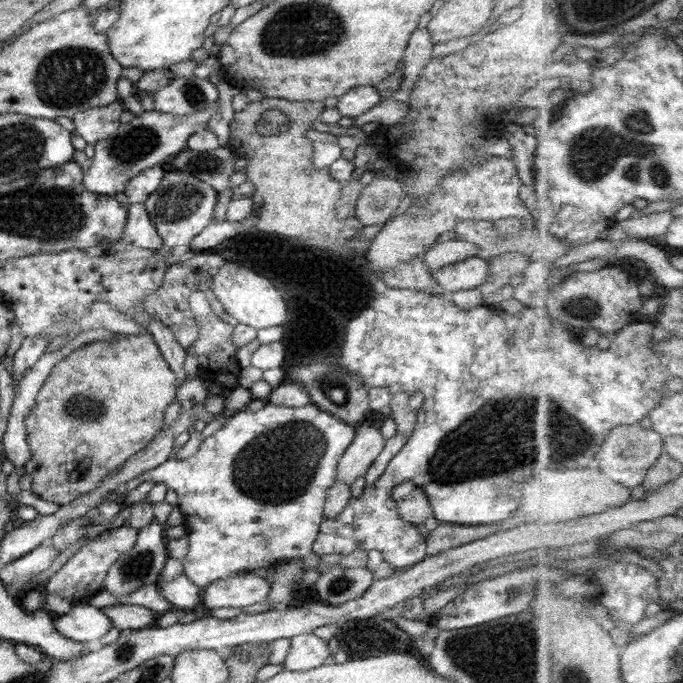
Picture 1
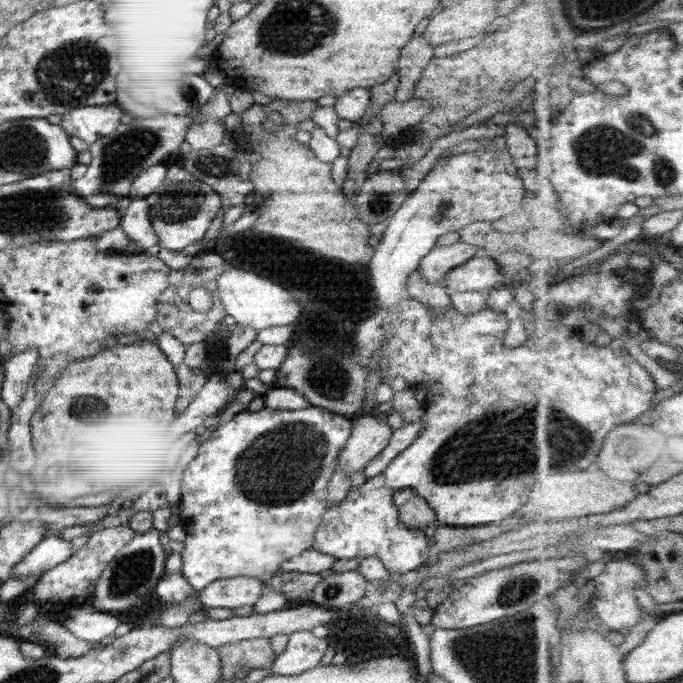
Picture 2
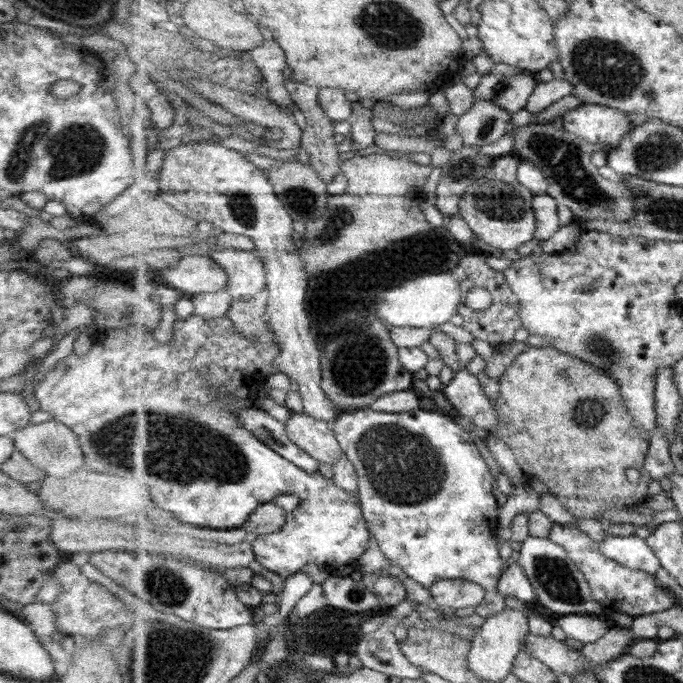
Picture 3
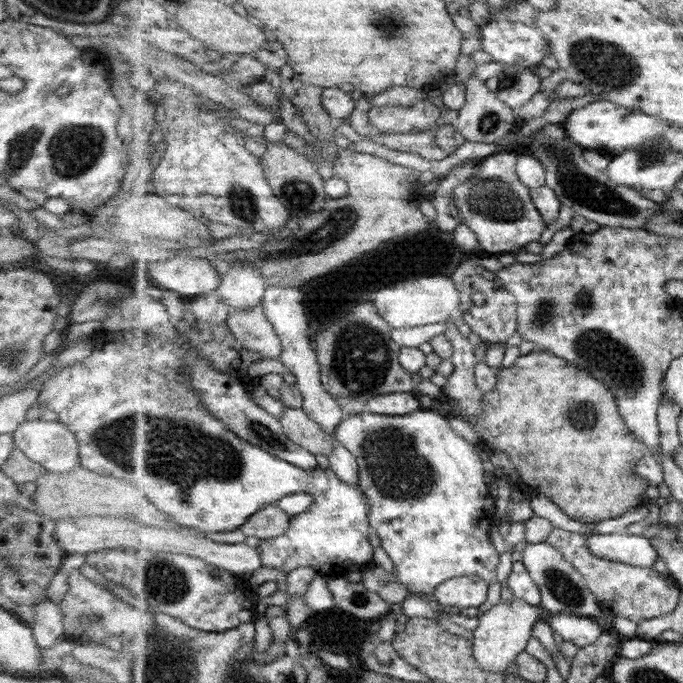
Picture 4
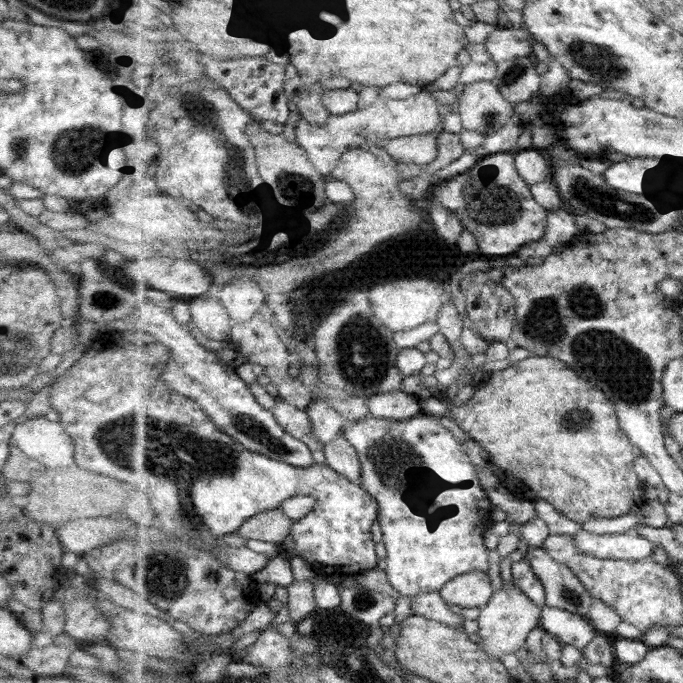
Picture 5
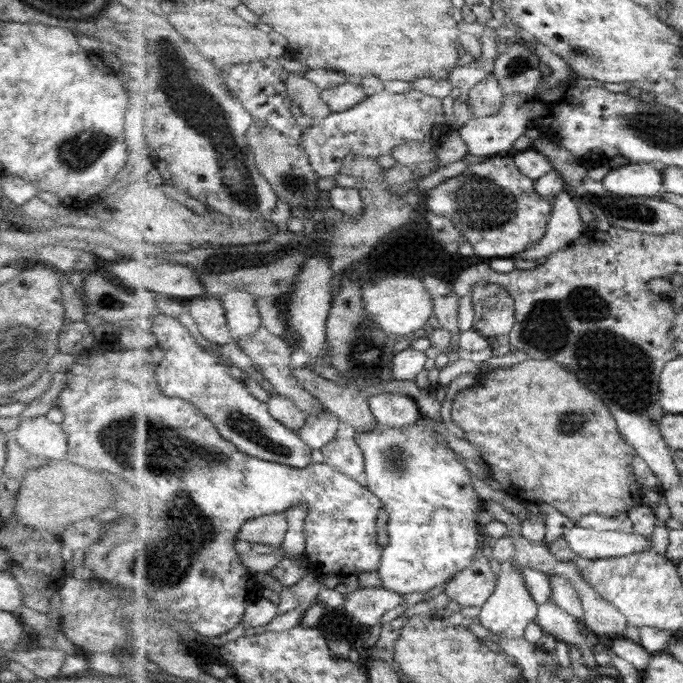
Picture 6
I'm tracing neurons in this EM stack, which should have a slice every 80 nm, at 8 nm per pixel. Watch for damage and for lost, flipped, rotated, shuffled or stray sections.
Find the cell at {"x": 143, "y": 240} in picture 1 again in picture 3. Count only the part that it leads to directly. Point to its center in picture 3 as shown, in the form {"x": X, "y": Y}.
{"x": 545, "y": 206}

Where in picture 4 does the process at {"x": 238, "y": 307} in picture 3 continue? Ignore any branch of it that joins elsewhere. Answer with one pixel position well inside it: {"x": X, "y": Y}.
{"x": 253, "y": 329}

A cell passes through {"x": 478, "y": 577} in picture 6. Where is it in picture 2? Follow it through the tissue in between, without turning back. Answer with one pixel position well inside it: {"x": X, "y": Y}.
{"x": 236, "y": 593}

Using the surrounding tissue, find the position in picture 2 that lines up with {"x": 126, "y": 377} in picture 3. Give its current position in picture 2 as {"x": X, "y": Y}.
{"x": 556, "y": 377}

